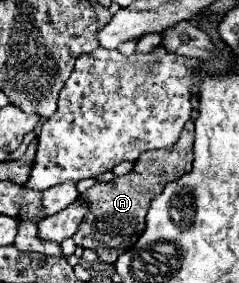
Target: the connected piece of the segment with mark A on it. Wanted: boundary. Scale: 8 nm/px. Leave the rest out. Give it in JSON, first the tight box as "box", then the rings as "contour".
{"box":[72,119,194,263],"contour":[[[190,119],[182,129],[180,139],[172,147],[142,153],[130,173],[116,177],[112,183],[98,183],[90,187],[86,193],[80,193],[78,199],[88,207],[88,213],[72,237],[74,243],[82,249],[96,251],[102,263],[114,263],[126,249],[132,249],[132,245],[144,233],[146,213],[150,209],[152,197],[164,191],[168,181],[178,181],[184,173],[192,169],[192,143],[194,121]]]}

